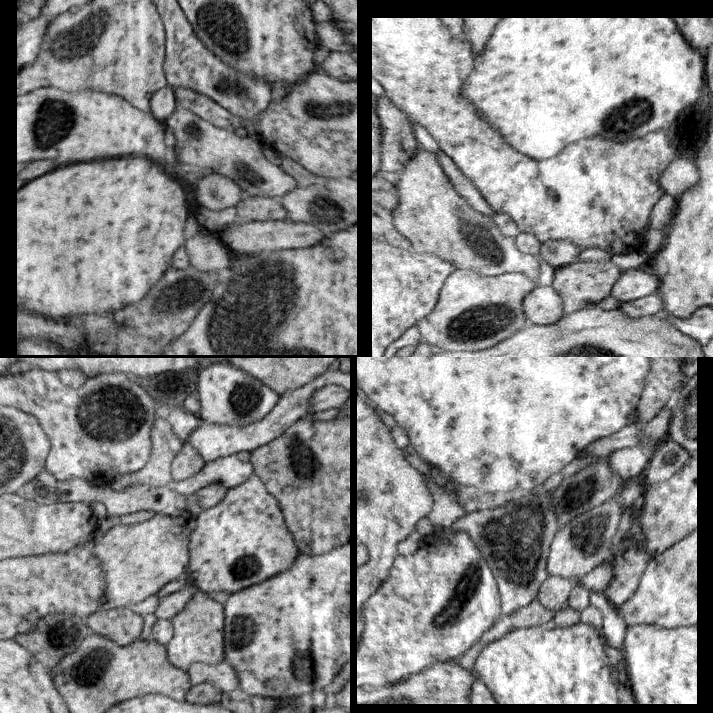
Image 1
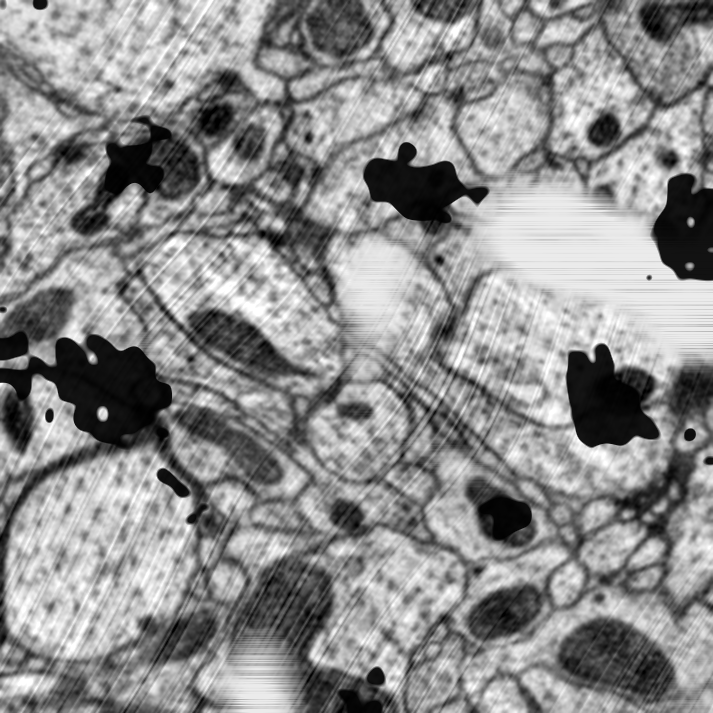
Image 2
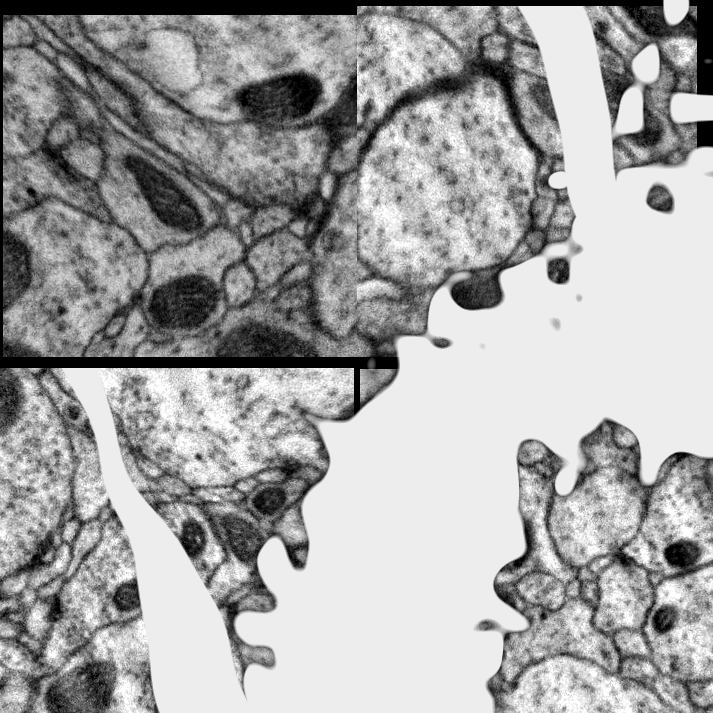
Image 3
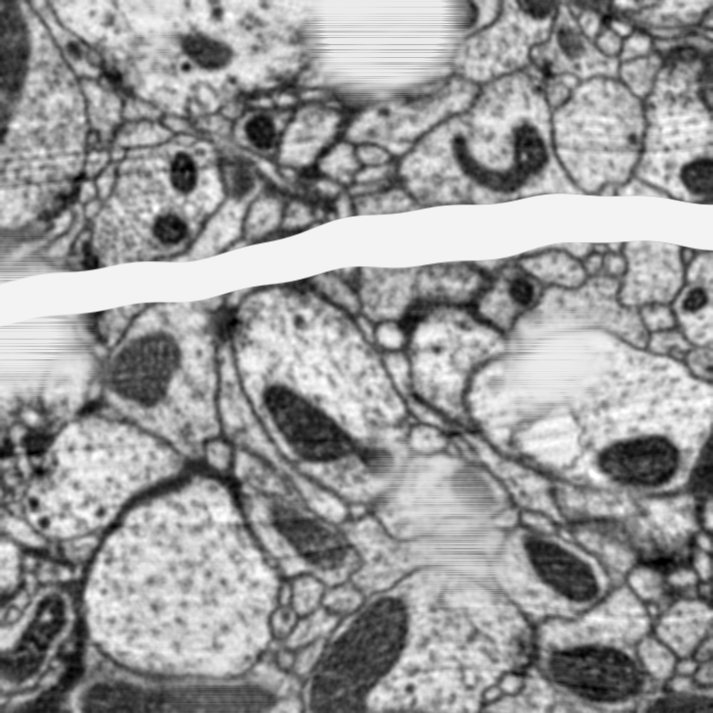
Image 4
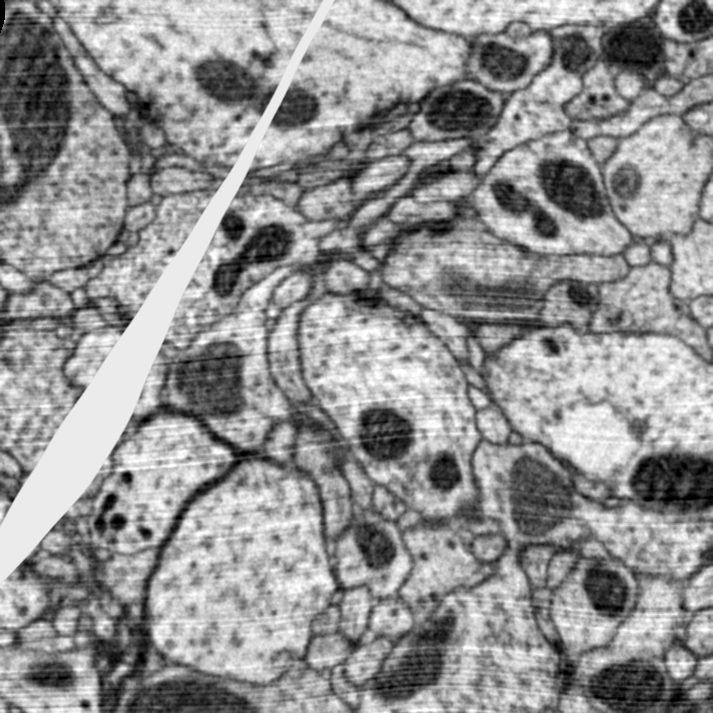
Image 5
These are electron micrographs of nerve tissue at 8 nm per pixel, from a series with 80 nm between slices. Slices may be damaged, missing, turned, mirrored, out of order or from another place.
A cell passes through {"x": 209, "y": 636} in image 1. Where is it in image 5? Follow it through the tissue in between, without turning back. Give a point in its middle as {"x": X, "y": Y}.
{"x": 703, "y": 260}

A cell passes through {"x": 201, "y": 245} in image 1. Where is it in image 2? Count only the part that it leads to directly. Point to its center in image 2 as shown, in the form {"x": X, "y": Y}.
{"x": 228, "y": 582}

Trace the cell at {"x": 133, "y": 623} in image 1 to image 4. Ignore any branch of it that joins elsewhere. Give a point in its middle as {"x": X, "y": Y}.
{"x": 552, "y": 269}

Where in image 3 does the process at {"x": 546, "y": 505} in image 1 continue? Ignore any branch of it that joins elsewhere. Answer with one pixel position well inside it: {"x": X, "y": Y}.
{"x": 108, "y": 697}

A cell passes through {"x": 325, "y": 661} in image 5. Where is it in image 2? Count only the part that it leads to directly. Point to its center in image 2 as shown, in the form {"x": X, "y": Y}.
{"x": 251, "y": 545}

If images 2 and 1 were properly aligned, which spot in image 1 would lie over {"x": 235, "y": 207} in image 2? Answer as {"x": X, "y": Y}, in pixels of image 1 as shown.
{"x": 565, "y": 601}

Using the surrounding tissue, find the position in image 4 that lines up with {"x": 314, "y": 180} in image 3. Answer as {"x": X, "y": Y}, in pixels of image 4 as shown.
{"x": 702, "y": 542}

